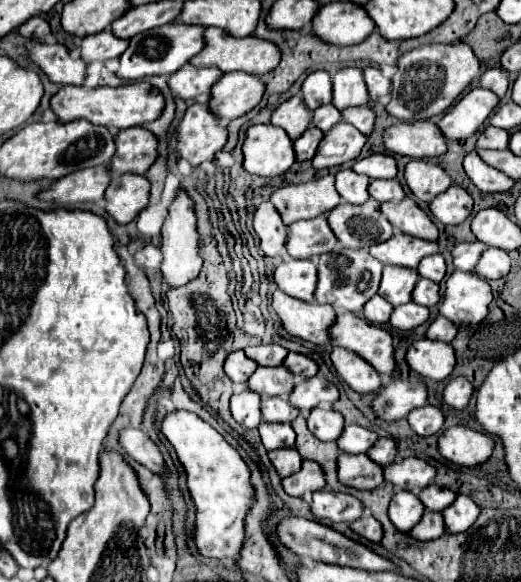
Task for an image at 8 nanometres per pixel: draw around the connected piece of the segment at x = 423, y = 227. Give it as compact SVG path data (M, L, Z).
M404 198L400 202L384 202L380 204L380 210L396 230L428 242L438 240L438 228L428 218L428 214L418 208L414 198Z

